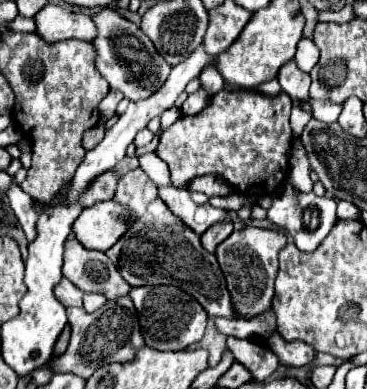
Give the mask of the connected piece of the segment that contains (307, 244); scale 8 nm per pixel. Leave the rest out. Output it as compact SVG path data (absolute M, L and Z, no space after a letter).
M285 182L273 194L273 206L267 212L267 220L285 228L293 236L297 248L301 248L303 252L313 252L323 242L323 238L329 234L333 224L337 222L335 208L337 208L337 204L333 198L329 198L329 196L319 198L313 192L303 194L303 192L297 192L289 182Z

